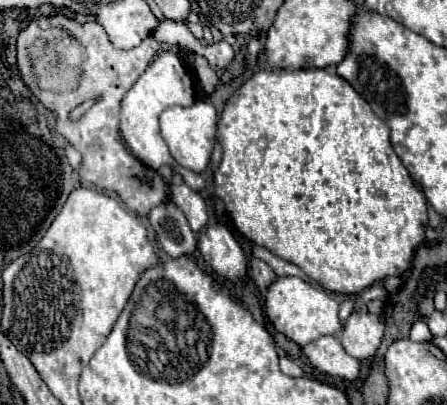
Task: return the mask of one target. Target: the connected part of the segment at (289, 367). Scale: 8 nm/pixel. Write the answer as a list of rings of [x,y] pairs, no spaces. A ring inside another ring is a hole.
[[[281,356],[281,370],[283,370],[287,376],[293,376],[293,378],[303,376],[303,370],[301,370],[293,360],[289,360],[287,356]]]

